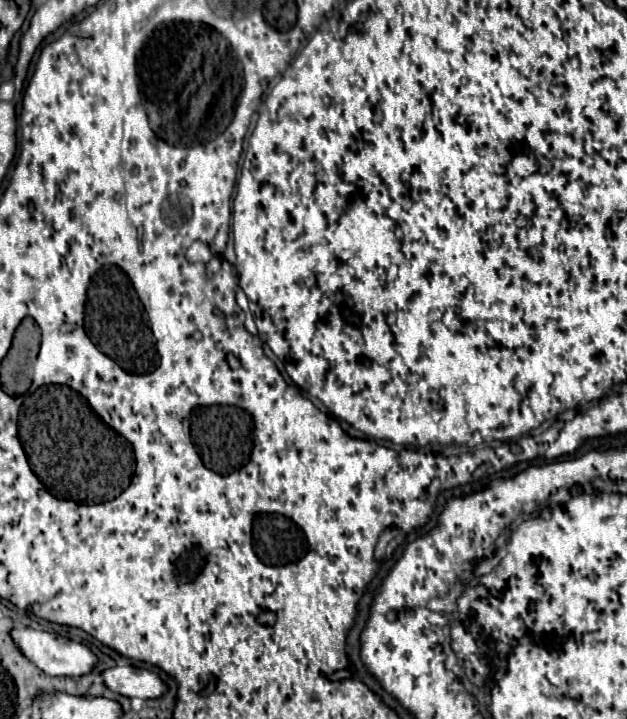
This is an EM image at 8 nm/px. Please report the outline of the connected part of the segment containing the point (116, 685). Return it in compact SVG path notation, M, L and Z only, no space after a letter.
M126 665L126 667L112 667L102 673L104 683L110 691L120 693L124 697L140 697L140 699L158 699L162 697L168 687L160 679L158 673Z

